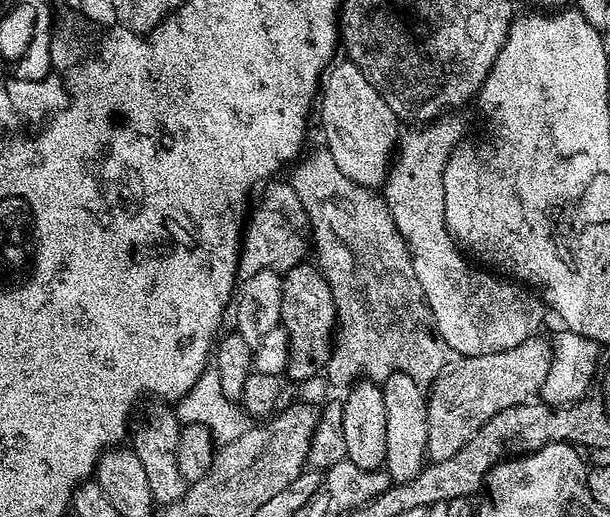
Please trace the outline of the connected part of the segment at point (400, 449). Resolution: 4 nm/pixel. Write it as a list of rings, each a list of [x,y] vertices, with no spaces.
[[[399,371],[389,375],[381,384],[384,397],[384,417],[388,417],[386,436],[388,437],[388,453],[384,470],[396,483],[412,481],[423,467],[427,466],[428,456],[428,421],[426,420],[426,395],[423,384]]]

